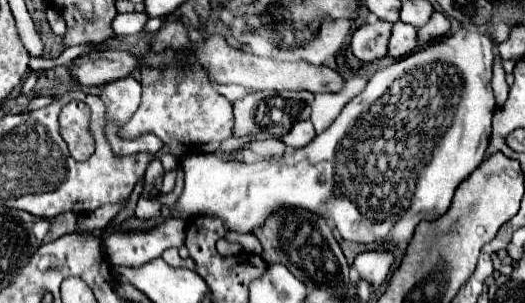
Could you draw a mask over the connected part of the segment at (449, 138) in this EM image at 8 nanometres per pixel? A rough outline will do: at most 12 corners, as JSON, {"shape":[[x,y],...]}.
{"shape":[[484,26],[378,70],[310,144],[180,158],[168,218],[288,206],[408,244],[486,156]]}

